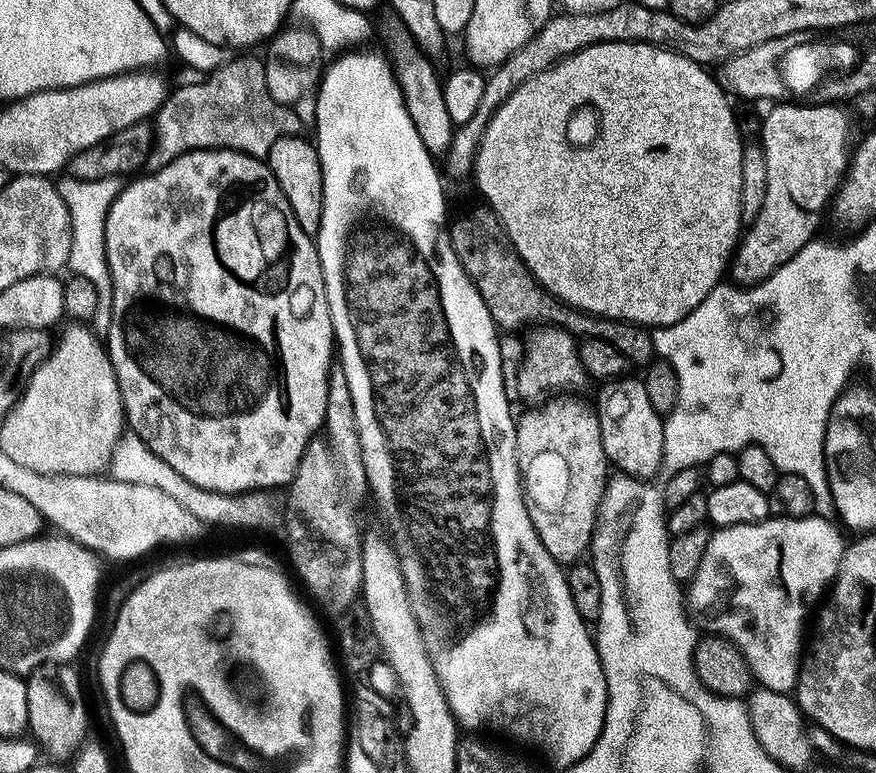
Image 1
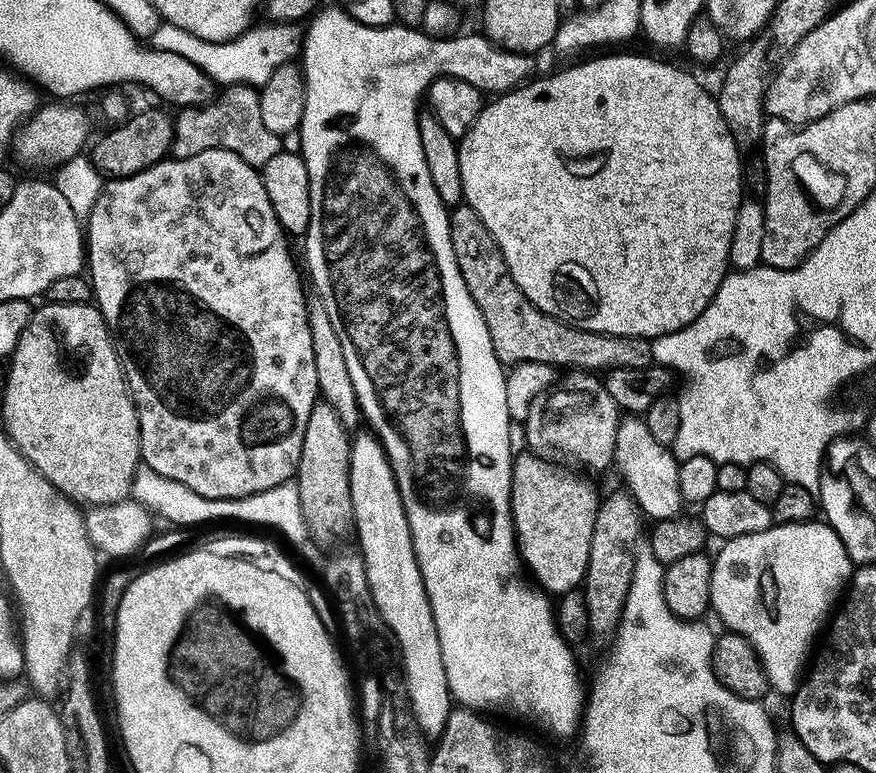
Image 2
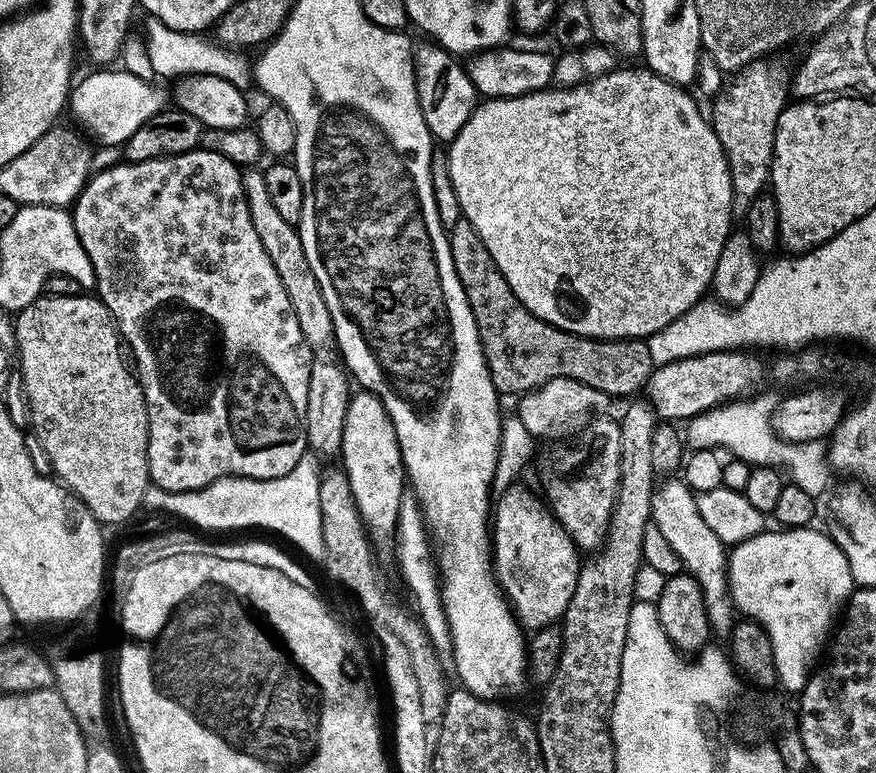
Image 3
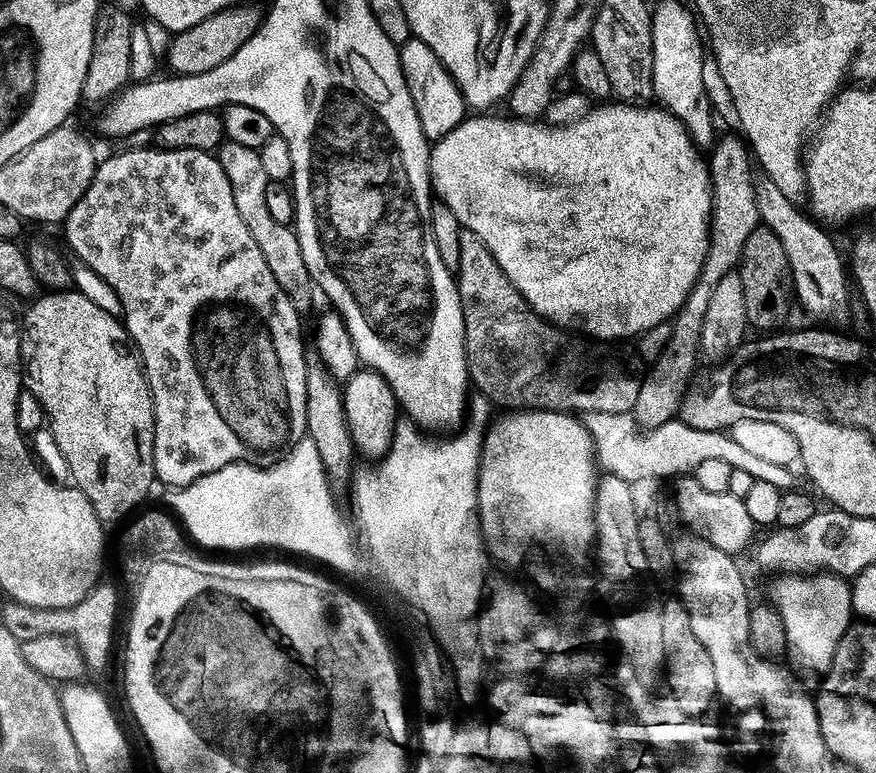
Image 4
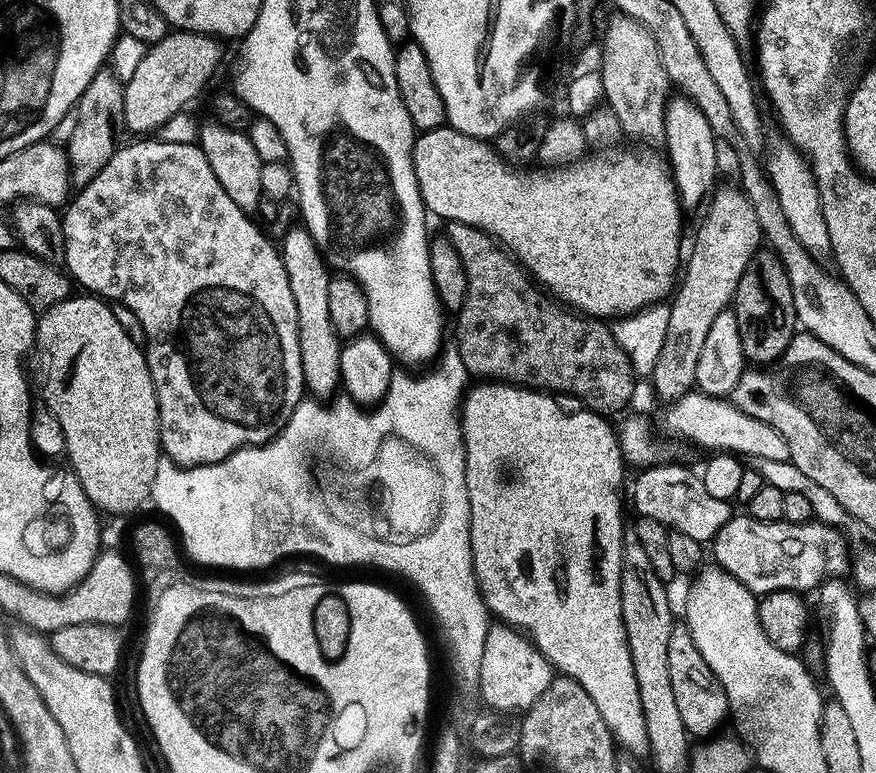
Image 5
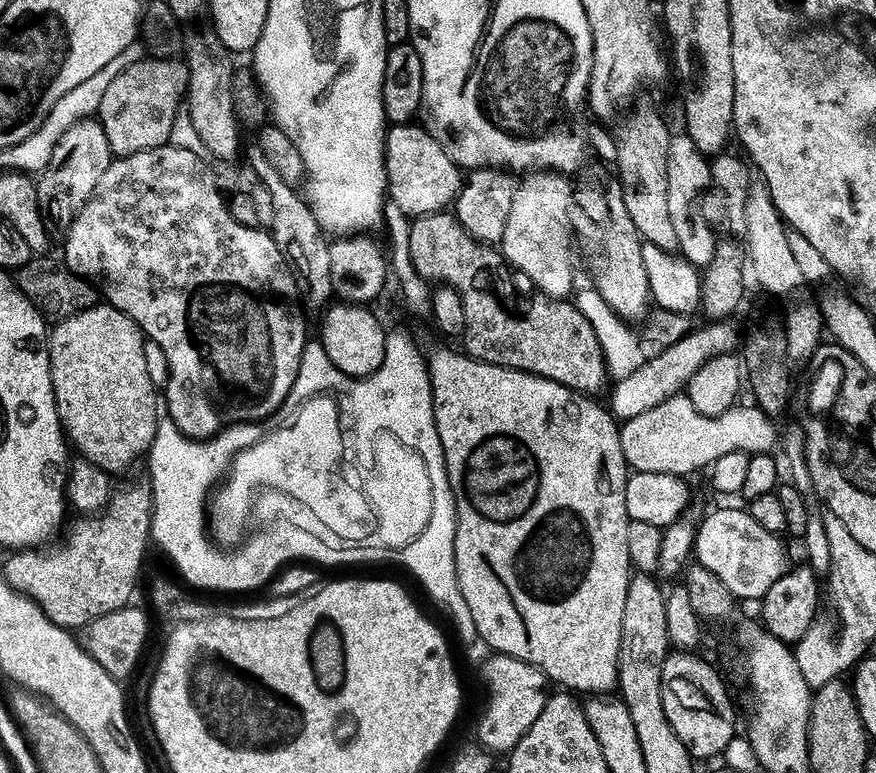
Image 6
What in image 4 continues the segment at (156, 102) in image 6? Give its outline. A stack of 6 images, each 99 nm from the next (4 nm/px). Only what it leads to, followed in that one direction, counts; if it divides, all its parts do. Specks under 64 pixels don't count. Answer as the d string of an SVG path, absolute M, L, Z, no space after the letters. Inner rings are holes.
M238 2L232 8L218 10L218 14L210 14L210 18L202 18L198 26L190 26L184 32L177 32L171 37L167 47L166 60L173 73L181 76L202 74L206 70L214 70L214 66L222 66L226 58L234 58L264 21L265 9L256 4Z

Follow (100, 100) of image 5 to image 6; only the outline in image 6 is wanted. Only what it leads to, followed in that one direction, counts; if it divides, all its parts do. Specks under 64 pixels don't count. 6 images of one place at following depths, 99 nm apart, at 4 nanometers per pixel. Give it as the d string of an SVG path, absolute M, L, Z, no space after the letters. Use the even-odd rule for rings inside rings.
M82 119L62 138L58 138L48 167L42 172L44 181L41 179L38 184L40 202L53 229L67 230L71 227L82 206L86 206L94 190L98 190L98 182L102 182L102 174L106 174L113 159L106 130L100 125L99 119Z

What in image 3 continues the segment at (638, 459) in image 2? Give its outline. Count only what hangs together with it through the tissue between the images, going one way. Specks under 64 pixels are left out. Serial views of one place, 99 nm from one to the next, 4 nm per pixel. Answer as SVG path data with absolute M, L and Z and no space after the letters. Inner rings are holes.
M680 478L665 479L664 485L652 493L651 523L662 530L662 538L670 542L674 554L678 554L683 571L692 576L702 590L706 602L706 614L711 631L731 633L734 625L734 605L732 591L728 588L728 558L725 545L720 543L718 534L706 524L698 510L697 497Z

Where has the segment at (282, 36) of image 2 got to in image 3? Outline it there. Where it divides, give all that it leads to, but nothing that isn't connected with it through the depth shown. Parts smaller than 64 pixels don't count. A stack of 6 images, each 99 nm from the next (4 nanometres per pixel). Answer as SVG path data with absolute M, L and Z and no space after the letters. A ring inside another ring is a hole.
M148 16L145 21L144 37L147 54L158 76L164 75L166 64L168 64L182 74L226 78L228 82L242 90L247 89L248 84L251 85L252 64L243 51L227 49L210 40L208 42L204 40L205 37L195 33L176 31L153 16Z

